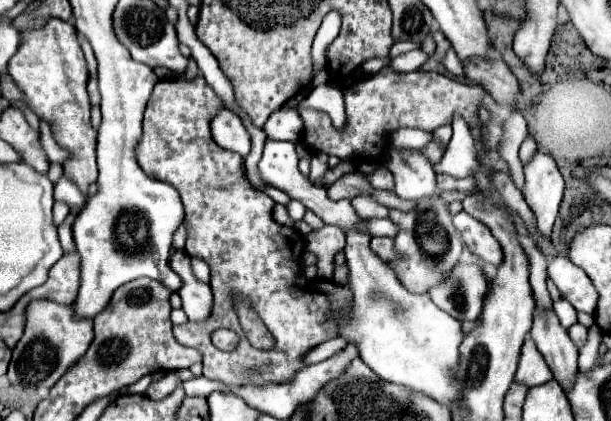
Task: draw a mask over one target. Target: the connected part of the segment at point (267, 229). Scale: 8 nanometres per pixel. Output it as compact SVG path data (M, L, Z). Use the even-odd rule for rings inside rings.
M196 76L194 80L184 78L172 78L172 80L160 80L154 86L148 106L144 112L142 122L142 138L136 144L136 160L140 168L156 178L172 184L184 202L186 210L186 222L188 222L188 240L186 240L186 254L202 258L212 272L212 292L214 292L214 312L210 320L202 324L186 322L182 326L174 326L174 336L180 344L192 346L202 352L202 364L204 364L204 376L210 380L218 380L226 386L246 386L246 384L272 384L272 382L290 382L296 372L300 372L304 364L304 356L314 346L322 344L324 340L338 336L338 324L336 316L342 316L346 306L352 302L352 292L349 288L316 280L316 288L298 288L302 274L300 272L300 260L304 254L304 238L294 232L294 228L286 228L274 222L272 208L274 200L268 198L262 192L252 190L248 184L244 172L242 172L242 158L232 152L220 148L210 134L210 120L224 110L224 102L218 96L216 104L216 92L206 84L204 76ZM234 298L248 298L258 314L258 318L266 324L266 328L276 338L276 348L262 352L258 348L252 348L248 342L236 310L232 306ZM218 328L230 328L240 336L240 344L234 352L222 352L214 348L210 336Z

